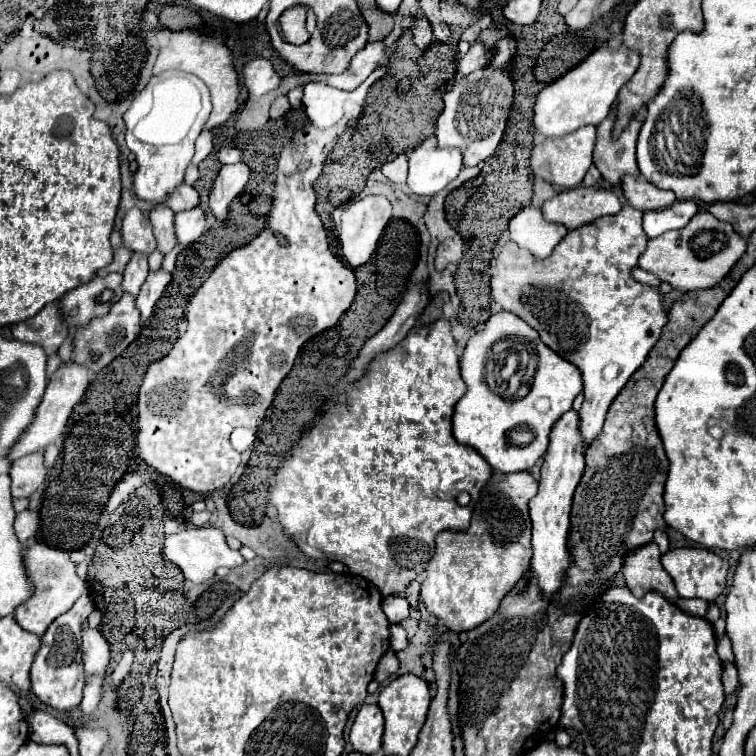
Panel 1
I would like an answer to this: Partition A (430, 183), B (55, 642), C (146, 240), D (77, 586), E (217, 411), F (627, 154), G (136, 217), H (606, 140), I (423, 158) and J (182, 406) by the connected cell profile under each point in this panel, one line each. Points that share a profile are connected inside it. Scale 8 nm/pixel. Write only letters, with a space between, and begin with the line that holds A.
A I
B
C G
D
E J
F H

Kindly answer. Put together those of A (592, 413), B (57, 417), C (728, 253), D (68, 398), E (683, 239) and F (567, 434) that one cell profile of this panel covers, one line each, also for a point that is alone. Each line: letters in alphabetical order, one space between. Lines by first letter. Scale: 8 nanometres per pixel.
A
B D
C E
F

